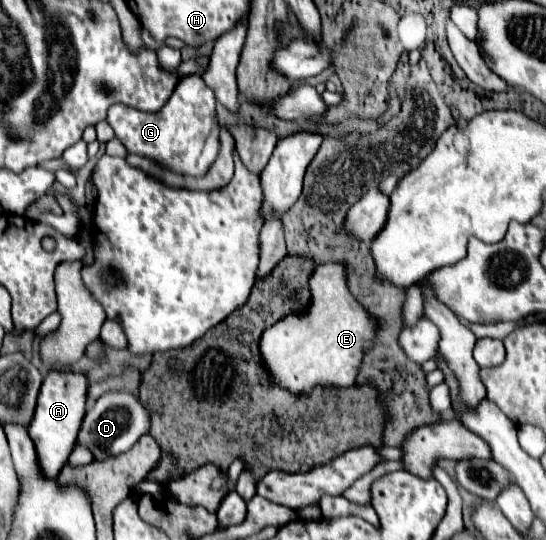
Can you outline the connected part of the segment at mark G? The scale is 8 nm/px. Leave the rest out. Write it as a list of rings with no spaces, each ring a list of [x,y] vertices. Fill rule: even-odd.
[[[198,74],[182,78],[182,84],[176,86],[170,100],[158,112],[142,112],[132,110],[130,106],[114,104],[110,106],[106,120],[130,154],[136,152],[148,156],[162,166],[186,176],[206,174],[218,156],[220,126],[216,120],[216,100],[212,90]]]

